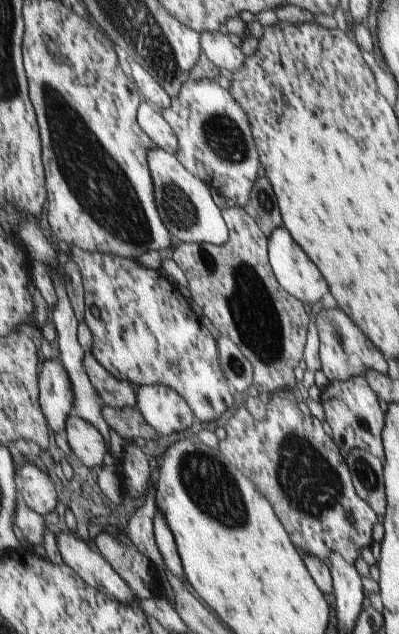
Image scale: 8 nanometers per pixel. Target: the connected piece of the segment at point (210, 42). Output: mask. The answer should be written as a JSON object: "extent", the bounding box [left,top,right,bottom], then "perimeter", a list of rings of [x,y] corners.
{"extent":[200,31,246,72],"perimeter":[[[202,31],[200,34],[202,51],[217,67],[234,72],[244,66],[246,55],[241,47],[237,47],[225,33]]]}

